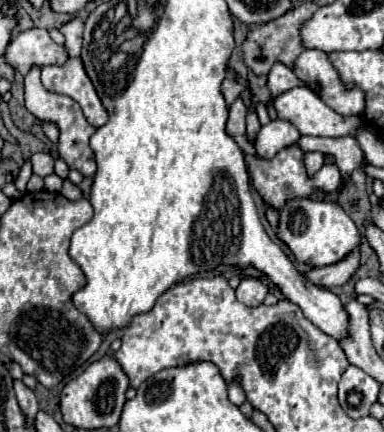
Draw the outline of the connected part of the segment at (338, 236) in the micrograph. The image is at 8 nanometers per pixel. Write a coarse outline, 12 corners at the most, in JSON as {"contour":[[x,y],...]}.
{"contour":[[289,199],[275,233],[309,267],[363,241],[339,203]]}

